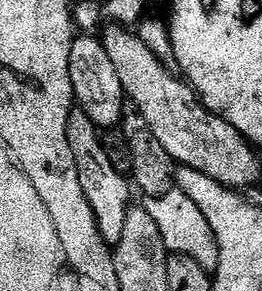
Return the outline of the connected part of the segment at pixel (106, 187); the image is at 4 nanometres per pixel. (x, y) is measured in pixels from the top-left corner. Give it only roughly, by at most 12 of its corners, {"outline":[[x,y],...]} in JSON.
{"outline":[[79,107],[66,123],[78,179],[102,239],[115,247],[130,181]]}

